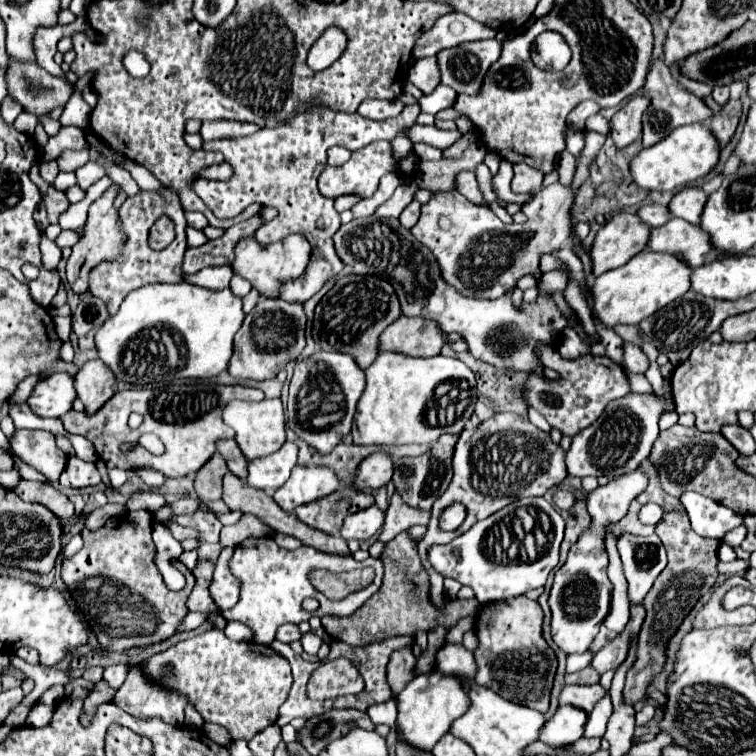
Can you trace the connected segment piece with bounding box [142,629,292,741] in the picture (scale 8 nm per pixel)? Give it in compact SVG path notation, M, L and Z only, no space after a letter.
M208 629L178 641L174 647L146 659L142 669L152 681L184 693L204 721L226 727L234 741L250 741L256 733L276 723L278 709L288 699L292 685L290 663L272 647L228 641L222 629Z

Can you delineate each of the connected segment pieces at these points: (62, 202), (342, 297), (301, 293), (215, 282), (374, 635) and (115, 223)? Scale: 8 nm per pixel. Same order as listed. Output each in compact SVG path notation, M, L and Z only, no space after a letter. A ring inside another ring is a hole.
M37 159L31 169L30 178L38 186L42 199L46 203L46 209L48 209L48 219L50 223L58 223L58 217L68 209L68 197L64 195L64 191L58 191L52 184L48 184L44 181L39 174L40 161Z
M344 275L336 285L322 297L314 313L312 337L324 351L348 353L356 363L366 369L380 353L380 333L402 315L400 301L392 285L374 275Z
M414 103L406 105L404 111L392 119L374 121L358 113L342 113L324 105L312 105L312 109L300 111L296 117L274 129L260 129L250 137L230 137L204 142L203 144L213 144L214 149L223 153L224 161L234 169L234 175L228 181L210 181L199 177L195 180L193 189L219 219L234 218L252 203L258 203L262 207L274 207L278 215L276 219L268 221L266 231L260 231L262 245L280 241L290 233L300 233L310 241L314 249L310 267L304 271L302 279L286 281L280 295L284 301L304 303L314 293L318 293L328 279L344 269L344 263L336 255L332 241L336 229L340 229L342 225L340 213L334 209L334 199L324 197L316 187L316 179L326 167L326 151L334 145L356 151L370 141L392 141L398 131L416 123L418 113L420 105Z
M220 265L220 267L206 267L194 275L184 275L184 281L208 289L224 289L230 283L230 277L232 277L232 267Z
M402 531L392 541L388 541L380 555L380 561L384 563L382 587L378 589L376 595L370 597L370 601L366 601L364 607L360 607L350 617L322 617L322 627L332 639L344 641L356 647L356 645L368 645L372 641L384 641L386 637L394 637L402 633L432 631L436 629L436 625L444 625L446 629L452 629L462 617L476 615L480 605L476 599L448 601L444 609L432 607L430 593L428 593L430 589L428 575L422 567L422 561L416 549L416 539L410 533Z
M112 185L112 189L108 189L100 199L96 199L90 205L86 233L72 247L72 255L70 255L68 265L66 265L66 277L68 277L68 283L70 283L72 291L78 293L78 295L88 293L88 277L90 277L90 271L96 269L96 265L100 265L104 261L114 261L118 255L122 255L122 249L124 249L124 245L122 245L124 243L124 231L120 227L118 211L114 211L114 197L116 197L116 191L118 191L116 187L118 185Z

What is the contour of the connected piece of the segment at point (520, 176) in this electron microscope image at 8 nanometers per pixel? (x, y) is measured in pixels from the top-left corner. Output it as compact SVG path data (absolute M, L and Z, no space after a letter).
M514 165L514 179L512 179L512 191L514 193L528 193L528 191L540 191L542 187L542 173L536 167L530 165Z

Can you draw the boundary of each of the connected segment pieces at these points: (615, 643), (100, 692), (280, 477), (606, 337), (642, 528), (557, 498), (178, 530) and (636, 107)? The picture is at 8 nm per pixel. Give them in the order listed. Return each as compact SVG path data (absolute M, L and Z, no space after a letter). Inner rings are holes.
M630 605L630 623L626 625L626 629L614 637L612 641L608 641L592 659L592 667L602 675L610 669L618 669L624 659L628 657L628 651L630 651L630 641L638 635L640 631L640 625L644 621L644 607L642 605Z
M100 681L94 689L92 689L92 693L86 697L86 703L84 703L84 711L88 711L88 713L92 713L94 711L94 707L98 707L100 703L108 703L108 701L112 701L112 697L114 697L114 689L112 687L108 687L104 681Z
M286 441L280 451L272 455L258 457L256 461L248 463L248 479L246 483L256 489L264 491L276 491L280 485L286 483L290 477L292 467L298 459L298 445L292 441Z
M594 325L596 327L596 335L600 337L600 343L606 347L606 355L620 363L622 361L622 339L612 331L612 329L604 329L602 325Z
M634 499L630 509L628 509L628 515L614 525L614 537L616 539L620 537L620 533L632 533L632 535L646 537L654 531L655 525L645 525L638 521L638 511L640 511L640 503Z
M562 489L554 493L554 505L556 505L558 509L570 509L574 503L576 503L576 495L574 495L574 493L562 491Z
M170 521L168 527L170 527L172 535L174 535L178 541L182 541L182 539L198 539L198 537L200 537L200 533L198 533L196 529L192 529L192 527L182 527L182 525L178 525L175 521Z
M638 93L614 115L614 119L612 119L612 139L614 139L616 147L622 149L622 147L626 147L632 141L642 137L640 117L648 109L648 105L650 105L648 97Z

